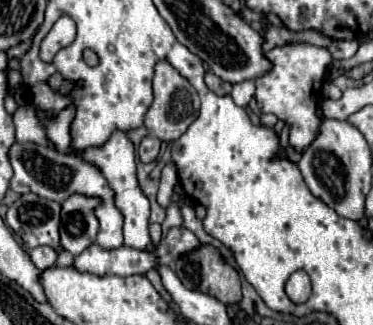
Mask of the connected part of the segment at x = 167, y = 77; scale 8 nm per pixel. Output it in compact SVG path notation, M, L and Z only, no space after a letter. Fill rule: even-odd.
M161 59L155 65L155 77L153 77L153 103L145 115L145 127L161 141L175 141L179 139L187 127L197 119L199 115L199 95L197 91L191 87L191 83L175 69L171 67L169 61Z

